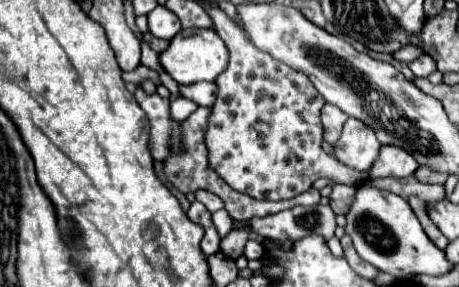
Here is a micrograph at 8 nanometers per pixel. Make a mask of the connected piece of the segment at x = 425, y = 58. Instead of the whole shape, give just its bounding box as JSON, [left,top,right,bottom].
[409,55,437,77]

